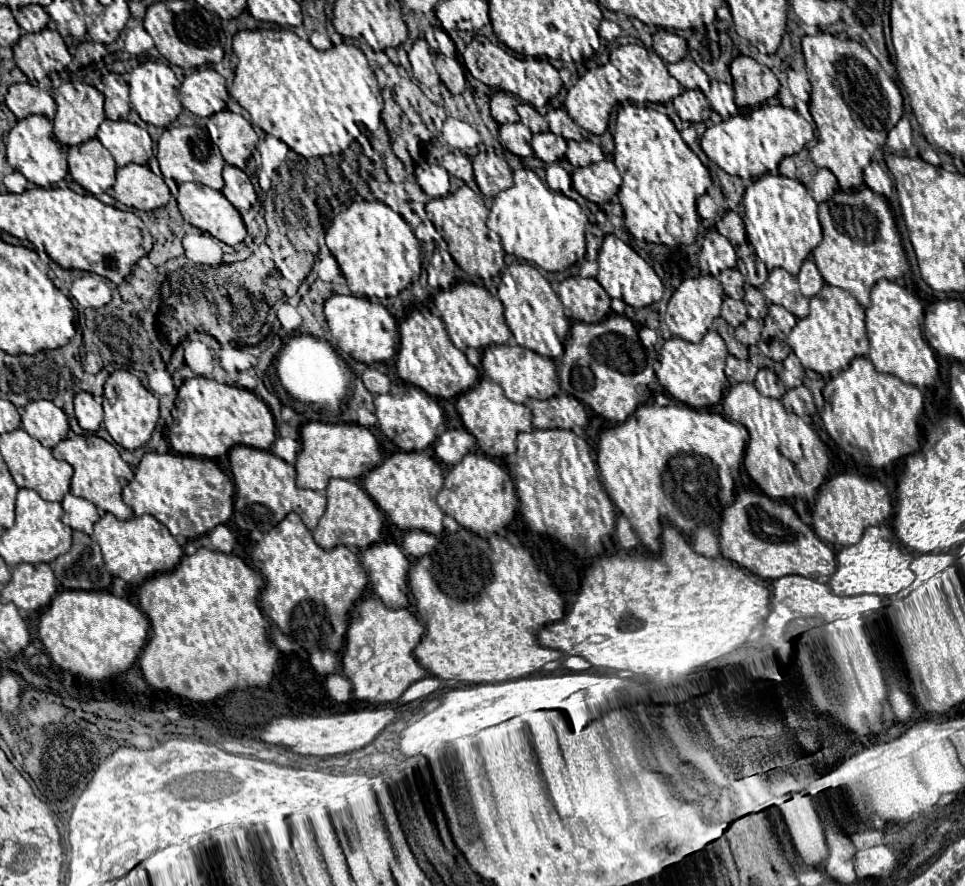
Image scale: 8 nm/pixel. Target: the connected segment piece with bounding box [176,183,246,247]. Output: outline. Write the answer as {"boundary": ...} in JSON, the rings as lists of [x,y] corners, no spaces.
{"boundary":[[[182,183],[176,201],[178,201],[180,213],[182,213],[186,223],[210,233],[212,237],[216,237],[216,239],[220,239],[220,241],[224,241],[226,245],[232,245],[232,247],[244,241],[246,225],[244,225],[237,209],[231,203],[226,203],[226,197],[220,191],[214,191],[210,187],[198,185],[198,183]]]}

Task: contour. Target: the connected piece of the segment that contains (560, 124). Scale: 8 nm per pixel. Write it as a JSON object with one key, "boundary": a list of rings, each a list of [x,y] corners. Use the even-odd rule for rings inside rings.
{"boundary":[[[552,109],[552,111],[546,115],[546,119],[548,119],[548,123],[550,123],[550,131],[562,135],[566,141],[568,141],[568,139],[574,139],[574,141],[584,139],[582,129],[580,129],[562,109]]]}

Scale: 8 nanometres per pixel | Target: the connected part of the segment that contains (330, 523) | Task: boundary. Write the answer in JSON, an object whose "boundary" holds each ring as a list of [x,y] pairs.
{"boundary":[[[330,479],[328,489],[326,489],[326,497],[328,497],[328,509],[322,515],[316,529],[312,531],[314,541],[322,549],[330,551],[336,545],[366,549],[366,547],[370,547],[370,543],[380,541],[384,515],[380,513],[376,503],[370,499],[370,495],[360,485],[356,485],[354,481],[346,481],[346,479]]]}

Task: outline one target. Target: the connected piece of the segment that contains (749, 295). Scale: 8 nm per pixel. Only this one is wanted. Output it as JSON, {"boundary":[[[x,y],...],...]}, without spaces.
{"boundary":[[[746,285],[746,295],[744,295],[744,303],[748,309],[748,315],[756,321],[764,321],[764,317],[768,315],[768,303],[764,299],[764,293],[752,285]]]}

